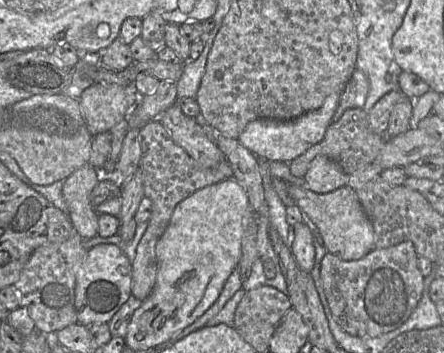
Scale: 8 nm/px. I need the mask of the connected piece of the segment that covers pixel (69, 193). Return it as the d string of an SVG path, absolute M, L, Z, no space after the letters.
M85 164L64 179L62 194L68 207L68 216L83 239L91 239L98 234L98 213L91 205L90 195L100 174L101 171Z

